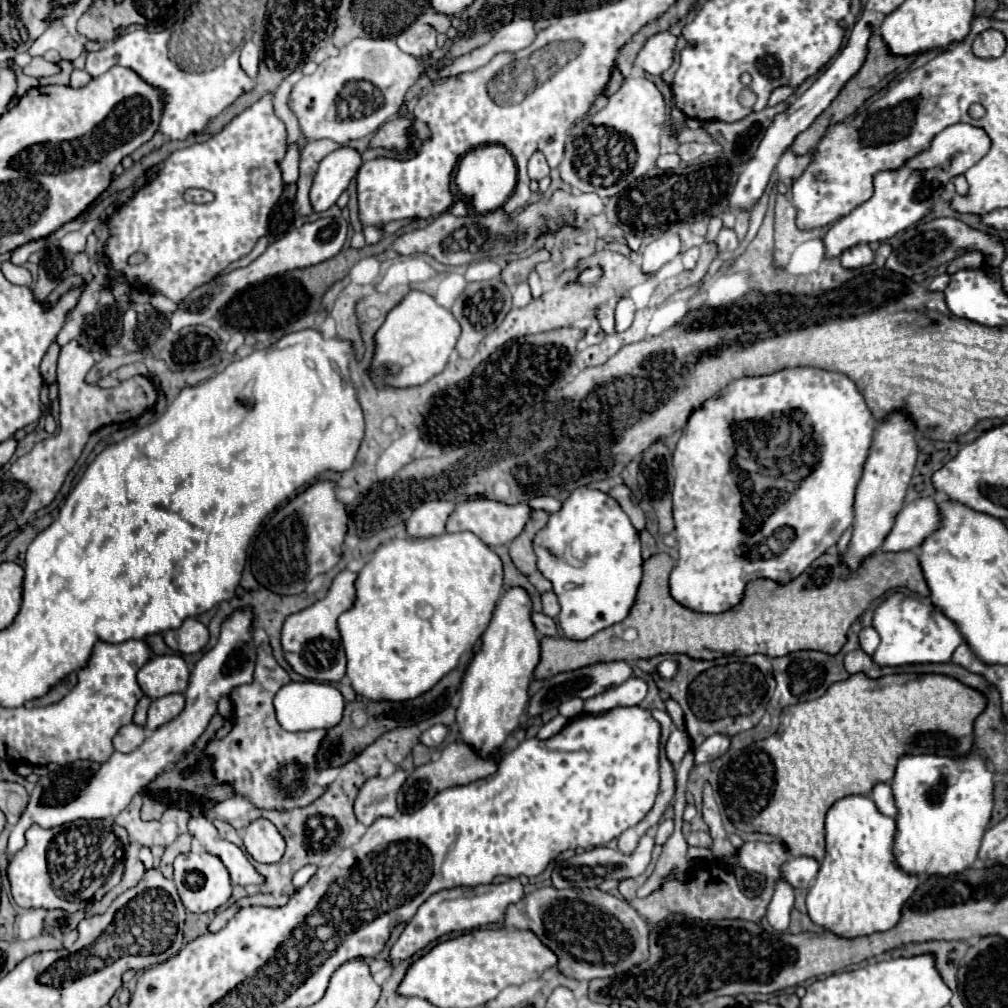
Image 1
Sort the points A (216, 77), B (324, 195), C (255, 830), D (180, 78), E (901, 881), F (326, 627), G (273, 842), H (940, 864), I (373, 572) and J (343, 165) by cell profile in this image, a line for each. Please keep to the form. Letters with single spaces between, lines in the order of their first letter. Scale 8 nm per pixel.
A D
B J
C G
E
F
H
I

